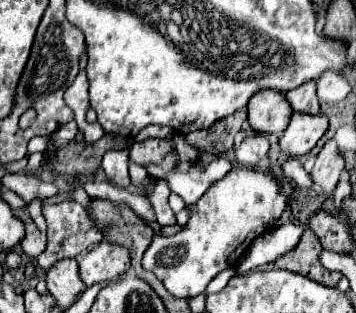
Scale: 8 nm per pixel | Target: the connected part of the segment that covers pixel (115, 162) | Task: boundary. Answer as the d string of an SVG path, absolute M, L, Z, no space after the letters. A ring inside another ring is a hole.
M108 151L102 159L102 169L106 173L106 179L118 187L130 187L130 175L128 175L128 151Z

